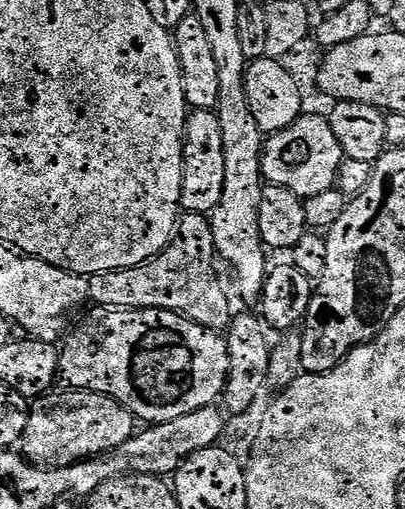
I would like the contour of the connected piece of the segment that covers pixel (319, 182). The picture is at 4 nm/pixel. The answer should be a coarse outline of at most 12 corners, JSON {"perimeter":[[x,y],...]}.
{"perimeter":[[301,115],[266,139],[266,183],[304,200],[345,159],[330,119]]}

